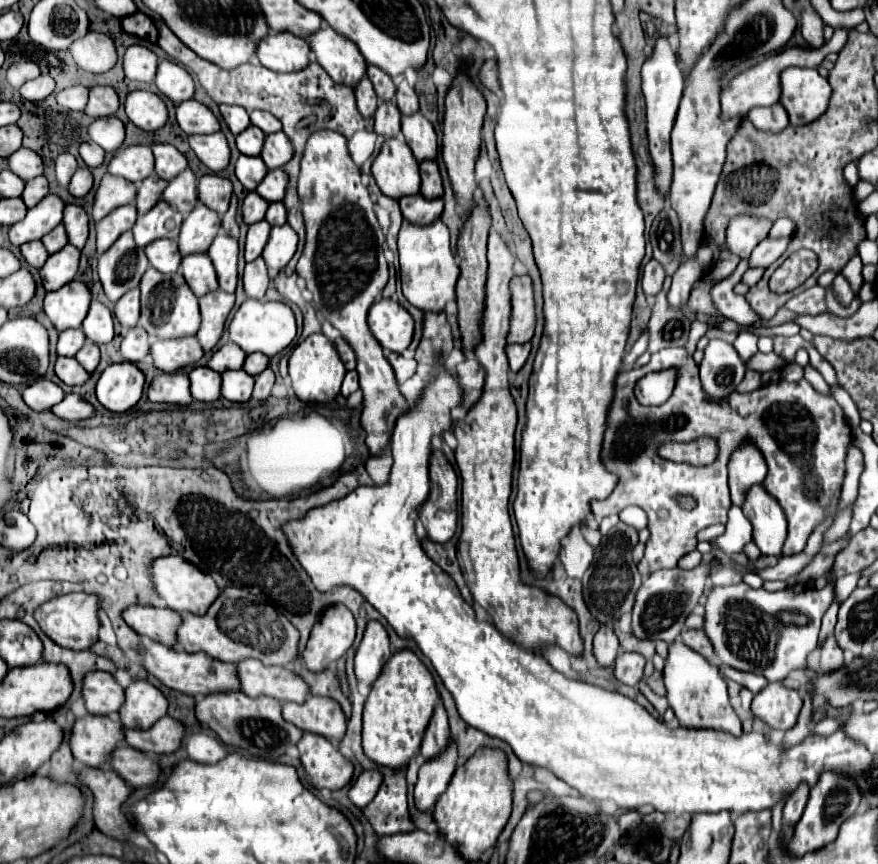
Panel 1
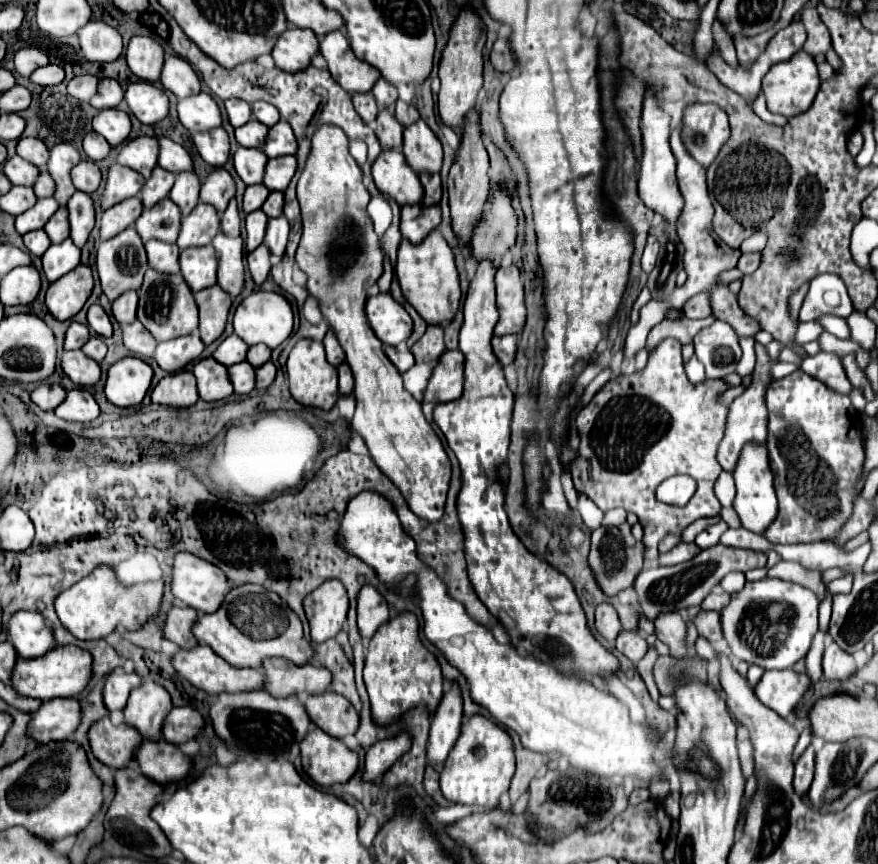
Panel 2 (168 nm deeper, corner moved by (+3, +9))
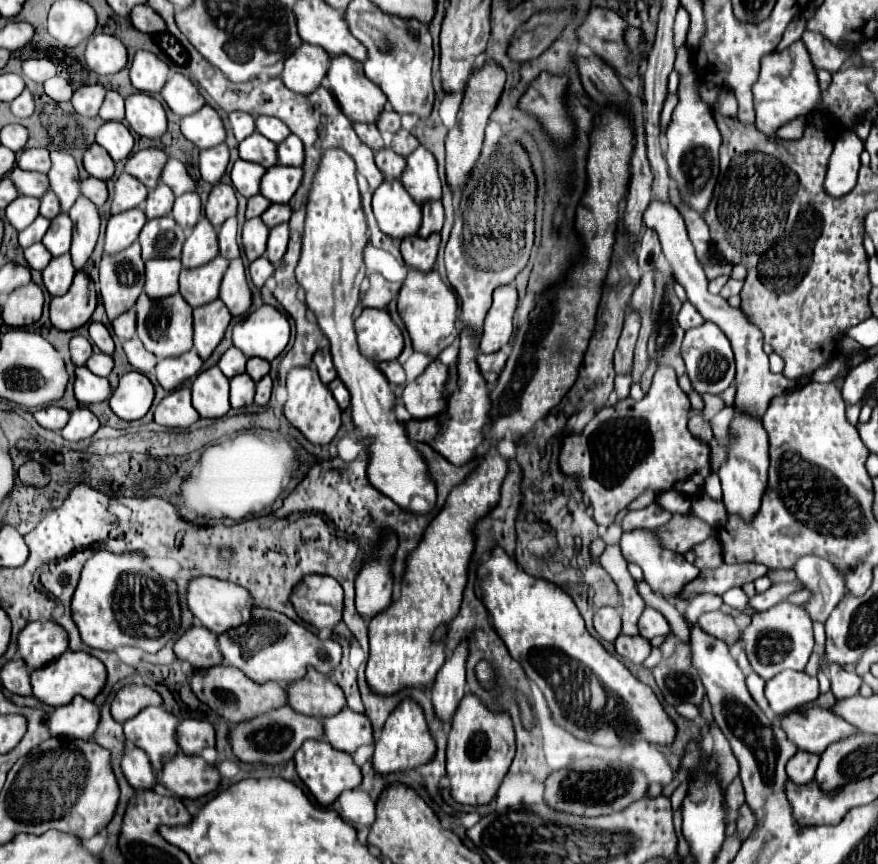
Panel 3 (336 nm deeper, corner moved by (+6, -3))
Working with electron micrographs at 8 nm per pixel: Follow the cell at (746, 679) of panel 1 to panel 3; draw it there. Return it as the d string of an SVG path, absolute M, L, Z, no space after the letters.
M751 673L751 675L747 677L747 687L749 687L751 697L757 701L757 705L759 705L763 711L767 711L767 709L769 709L769 703L767 703L767 699L765 699L765 695L763 695L763 685L765 685L765 681L763 681L757 673Z

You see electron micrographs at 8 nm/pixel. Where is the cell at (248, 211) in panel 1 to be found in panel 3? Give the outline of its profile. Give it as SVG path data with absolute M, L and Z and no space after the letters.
M255 195L255 197L251 197L251 199L247 201L247 219L263 215L263 213L267 211L269 205L271 205L271 201L265 199L263 195Z

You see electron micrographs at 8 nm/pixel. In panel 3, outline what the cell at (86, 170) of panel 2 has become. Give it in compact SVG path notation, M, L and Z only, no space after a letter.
M89 177L85 181L81 181L81 193L91 199L97 207L101 207L107 201L107 185L105 181L99 181L95 177Z

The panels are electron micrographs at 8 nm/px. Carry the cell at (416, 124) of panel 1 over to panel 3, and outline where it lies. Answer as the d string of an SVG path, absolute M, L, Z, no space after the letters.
M419 147L407 157L407 167L403 171L403 187L413 197L415 203L423 205L427 201L441 199L441 181L437 175L435 157L425 149Z

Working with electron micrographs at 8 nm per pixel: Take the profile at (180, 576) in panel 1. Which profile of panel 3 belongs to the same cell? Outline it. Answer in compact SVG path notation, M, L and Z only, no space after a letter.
M197 577L189 583L187 605L193 611L193 615L199 619L199 623L215 635L221 635L223 631L229 631L229 629L237 629L243 623L249 623L251 611L253 611L253 601L247 589L239 587L237 583L221 581L213 577Z

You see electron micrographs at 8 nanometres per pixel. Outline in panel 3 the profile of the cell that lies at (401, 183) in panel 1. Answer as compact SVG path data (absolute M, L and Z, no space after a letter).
M385 181L373 193L373 213L379 229L397 241L417 235L421 225L421 207L399 181Z

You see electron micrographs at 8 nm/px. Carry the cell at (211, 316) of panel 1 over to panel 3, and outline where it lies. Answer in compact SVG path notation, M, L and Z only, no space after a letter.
M221 299L207 303L205 307L193 309L195 321L195 349L201 359L207 359L219 341L223 339L227 325L231 321L231 313L227 311Z

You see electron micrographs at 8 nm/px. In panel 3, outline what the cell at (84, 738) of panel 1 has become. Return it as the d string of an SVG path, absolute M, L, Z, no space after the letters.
M133 747L133 749L125 749L125 755L123 755L123 773L127 777L127 781L137 789L137 791L149 791L153 789L155 785L159 785L157 781L157 775L153 773L153 767L147 759L147 755Z

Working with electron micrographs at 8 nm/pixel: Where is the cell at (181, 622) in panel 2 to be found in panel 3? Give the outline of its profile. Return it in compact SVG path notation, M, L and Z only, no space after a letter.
M191 627L175 643L175 655L183 661L189 661L195 669L207 669L221 665L221 651L217 647L217 637L205 627Z

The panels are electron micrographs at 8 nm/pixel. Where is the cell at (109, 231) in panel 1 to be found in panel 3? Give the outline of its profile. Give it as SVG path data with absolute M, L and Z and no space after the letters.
M139 207L113 215L107 223L105 253L113 255L113 253L127 249L139 237L145 223L147 223L147 217L145 217L143 209L139 209Z

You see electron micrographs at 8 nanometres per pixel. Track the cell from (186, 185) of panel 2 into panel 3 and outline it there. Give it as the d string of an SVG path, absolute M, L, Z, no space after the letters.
M185 193L175 199L173 205L173 219L183 227L183 231L191 233L191 229L201 219L201 199L197 193Z

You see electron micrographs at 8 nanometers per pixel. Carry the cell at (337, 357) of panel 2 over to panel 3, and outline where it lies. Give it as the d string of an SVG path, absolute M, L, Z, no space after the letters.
M319 349L313 357L313 367L317 369L321 381L327 385L337 377L337 371L333 367L333 359L331 359L331 351L329 349Z

